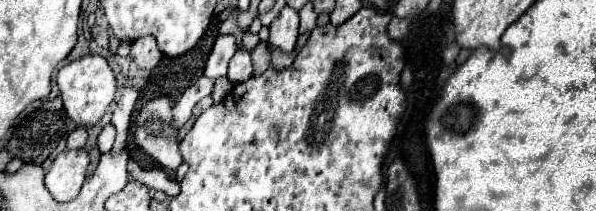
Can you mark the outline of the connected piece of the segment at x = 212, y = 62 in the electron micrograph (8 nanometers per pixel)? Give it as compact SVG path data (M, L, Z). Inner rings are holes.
M220 35L216 39L210 55L208 55L204 75L208 75L210 79L216 79L216 77L226 75L228 61L232 59L234 51L236 51L236 37L234 35Z

